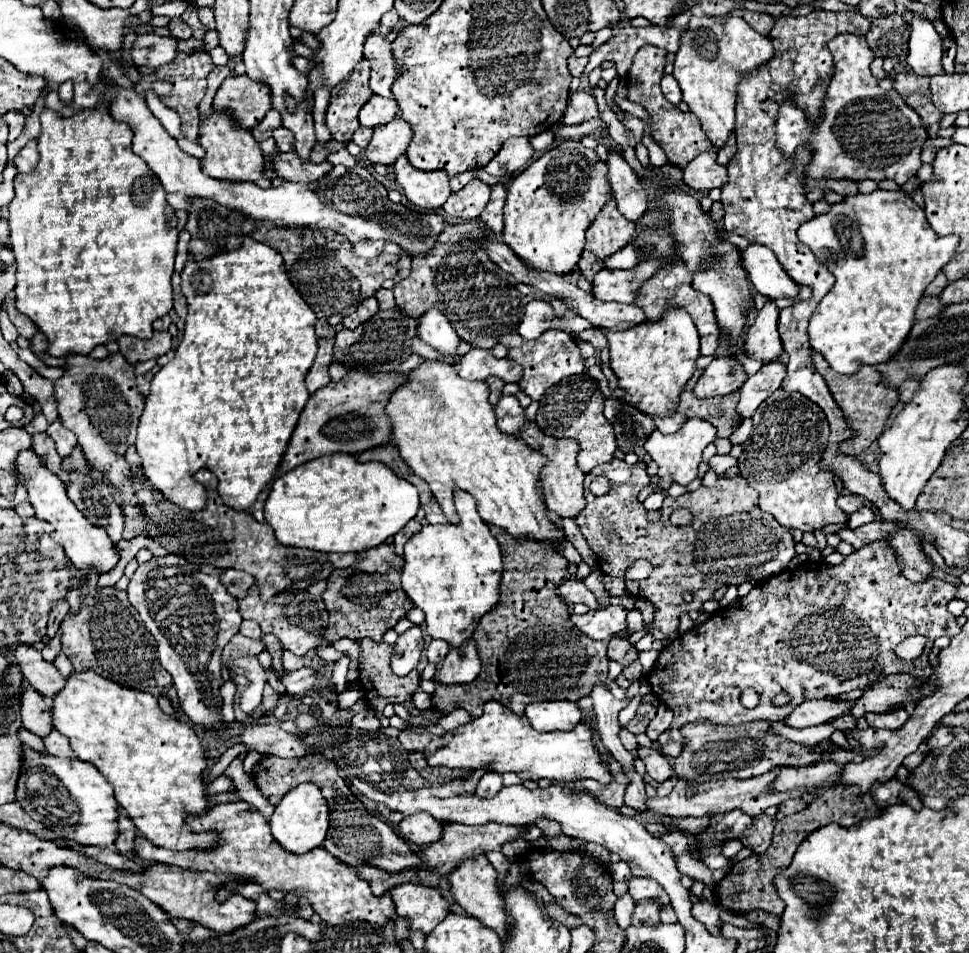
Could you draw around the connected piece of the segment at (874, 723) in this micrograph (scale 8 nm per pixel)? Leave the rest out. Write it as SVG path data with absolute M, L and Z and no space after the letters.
M899 709L899 711L893 711L893 713L867 713L865 715L869 727L873 729L899 729L907 719L909 719L909 713L907 709Z

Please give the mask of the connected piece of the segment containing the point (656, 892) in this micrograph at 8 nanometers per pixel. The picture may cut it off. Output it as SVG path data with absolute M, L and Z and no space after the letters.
M633 877L633 879L629 881L629 895L631 895L635 901L651 899L653 903L659 903L661 907L667 907L667 905L669 905L669 897L667 897L667 893L663 891L663 887L661 887L657 881L651 881L651 879Z

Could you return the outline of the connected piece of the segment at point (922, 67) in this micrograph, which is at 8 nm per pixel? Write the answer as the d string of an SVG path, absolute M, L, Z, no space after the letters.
M905 11L905 19L907 19L907 25L911 27L907 65L917 75L925 75L925 77L941 75L943 73L943 67L941 67L943 45L933 23L927 17L917 15L913 11Z

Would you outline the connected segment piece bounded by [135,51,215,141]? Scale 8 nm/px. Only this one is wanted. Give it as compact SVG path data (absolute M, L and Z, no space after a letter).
M193 51L193 53L179 53L175 63L169 63L167 67L159 67L153 75L143 75L143 81L139 85L135 85L135 89L139 93L145 93L147 89L153 89L165 105L169 105L171 109L175 109L181 117L181 125L183 125L183 135L189 141L197 141L199 135L199 111L197 105L205 95L205 79L209 75L209 71L213 69L213 61L211 55L207 51Z

